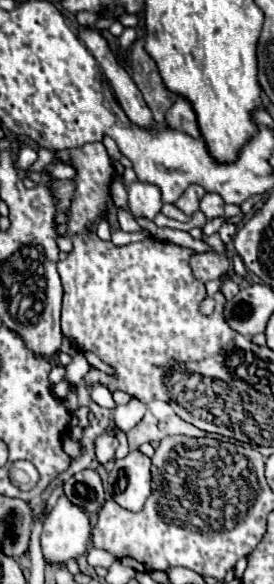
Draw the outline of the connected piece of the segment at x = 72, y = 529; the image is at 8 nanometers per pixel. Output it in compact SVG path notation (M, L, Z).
M64 494L58 498L42 530L42 552L50 564L62 564L86 552L90 522L84 508L72 504Z

